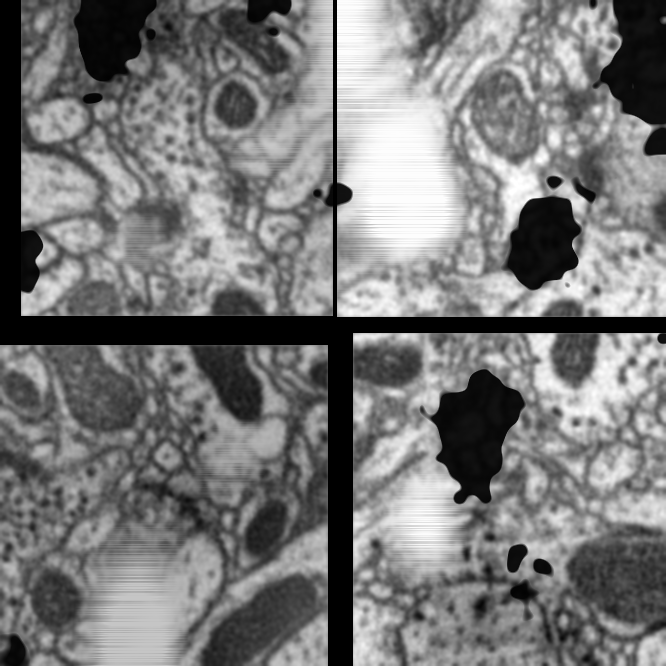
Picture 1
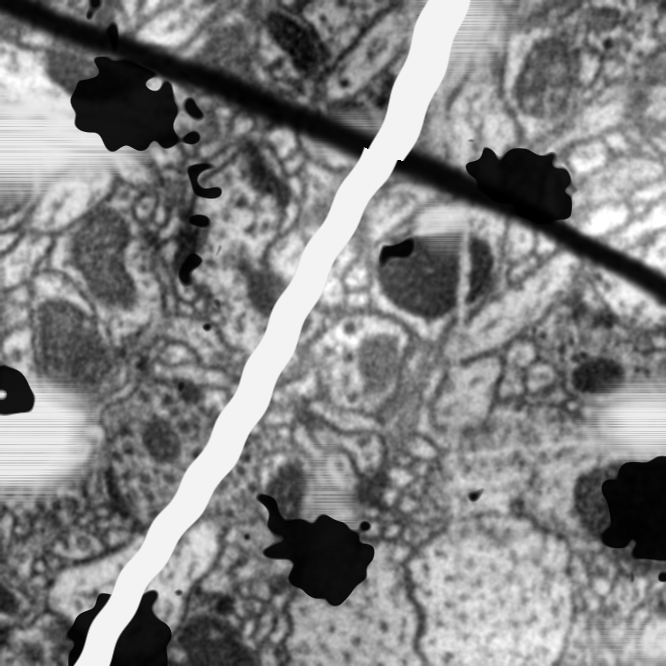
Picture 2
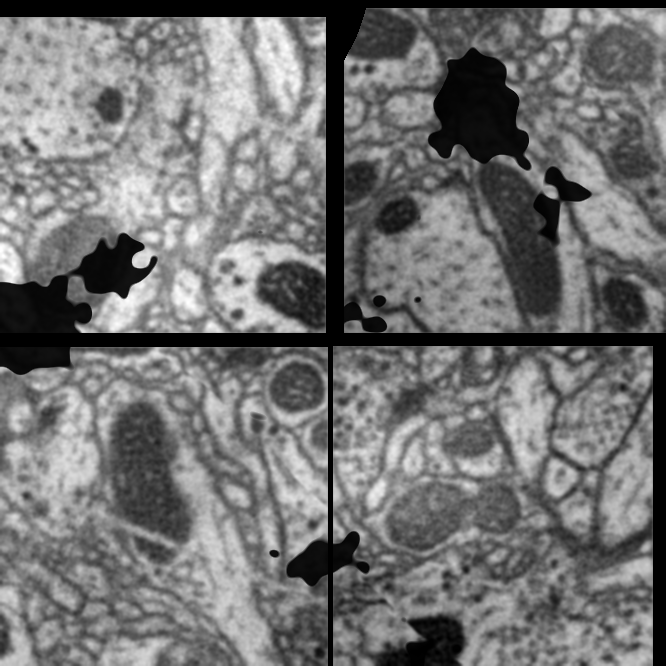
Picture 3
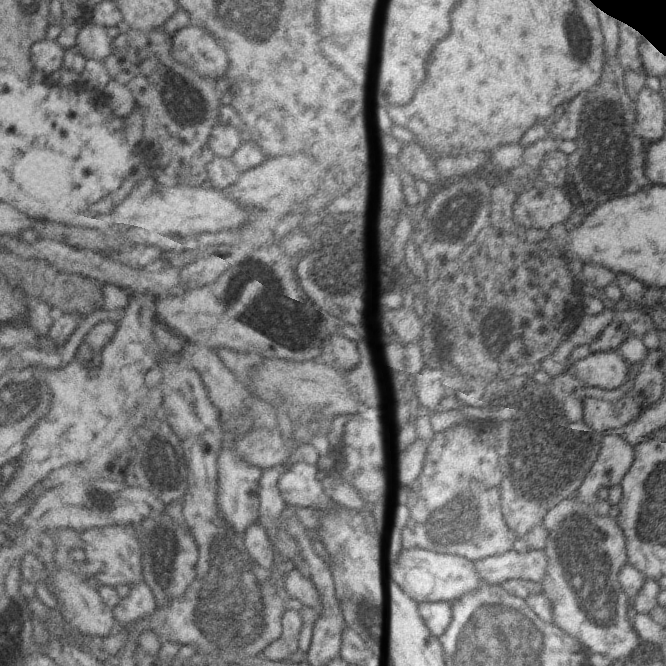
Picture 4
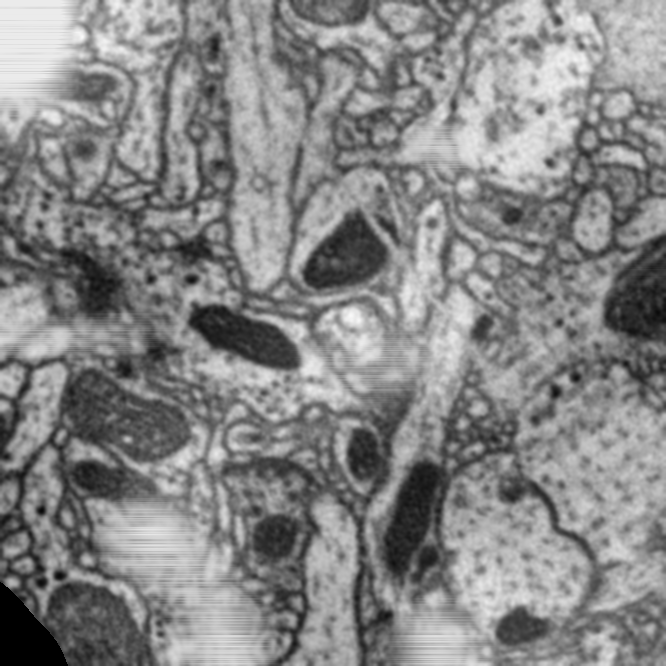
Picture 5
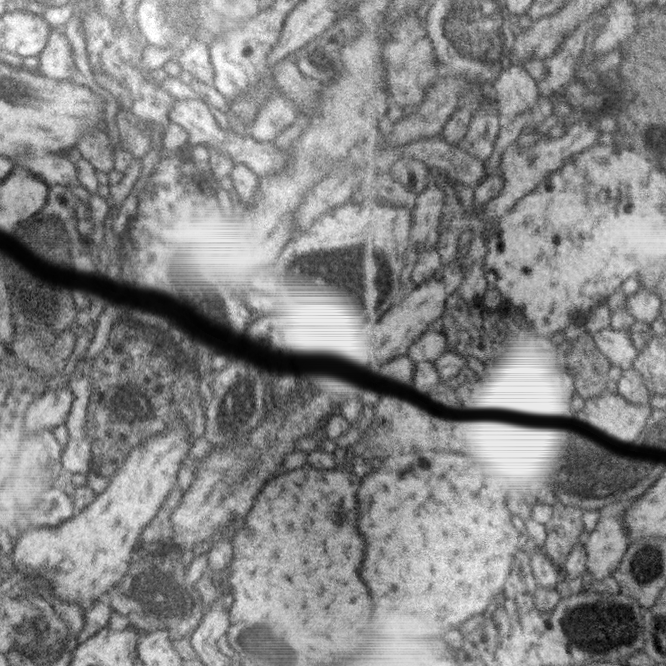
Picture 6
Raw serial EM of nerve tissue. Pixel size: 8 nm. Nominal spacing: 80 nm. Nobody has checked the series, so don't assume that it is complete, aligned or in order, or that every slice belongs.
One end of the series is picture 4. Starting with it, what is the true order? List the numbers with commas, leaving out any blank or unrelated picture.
4, 2, 6, 5, 1, 3

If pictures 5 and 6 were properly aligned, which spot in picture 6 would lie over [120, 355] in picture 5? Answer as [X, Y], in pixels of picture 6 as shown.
[90, 220]

